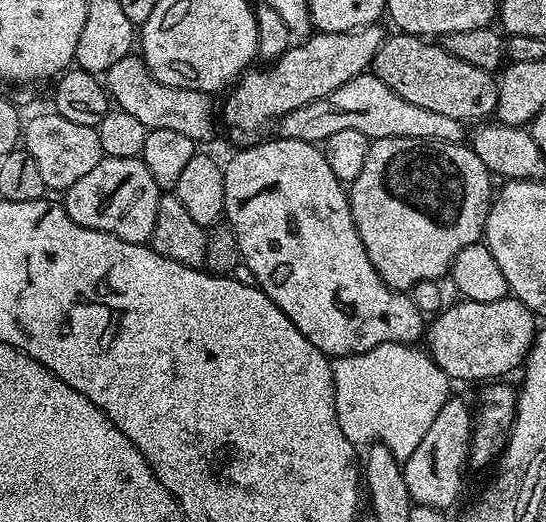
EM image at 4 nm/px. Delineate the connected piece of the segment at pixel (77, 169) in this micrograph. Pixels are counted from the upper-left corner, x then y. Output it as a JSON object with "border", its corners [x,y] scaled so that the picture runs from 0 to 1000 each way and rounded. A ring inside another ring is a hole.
{"border":[[[97,215],[70,218],[49,232],[44,241],[44,285],[66,307],[73,339],[81,343],[86,366],[119,368],[139,345],[161,337],[176,314],[190,301],[183,284],[183,261],[178,247],[154,238],[132,238],[132,230],[117,230],[117,222]]]}

